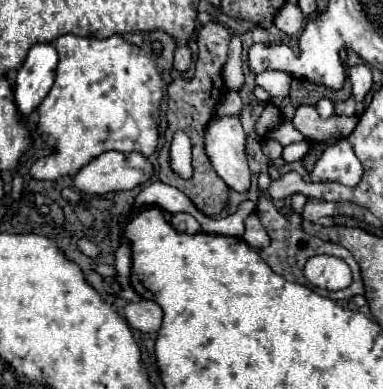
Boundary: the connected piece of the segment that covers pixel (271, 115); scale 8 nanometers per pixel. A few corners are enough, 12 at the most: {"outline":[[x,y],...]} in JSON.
{"outline":[[265,106],[257,120],[257,138],[261,140],[281,122],[275,106]]}

